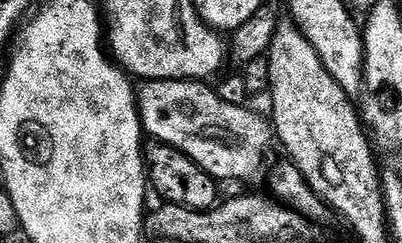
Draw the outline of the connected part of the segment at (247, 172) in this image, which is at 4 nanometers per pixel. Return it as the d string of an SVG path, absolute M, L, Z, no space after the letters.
M145 79L136 90L137 112L150 138L180 149L218 182L253 181L265 169L269 144L275 141L270 122L245 105L227 103L212 84L201 79Z

